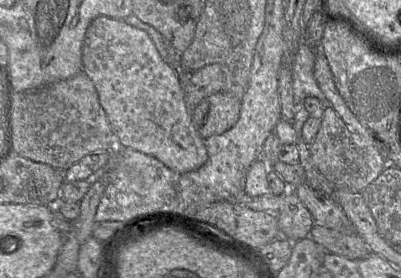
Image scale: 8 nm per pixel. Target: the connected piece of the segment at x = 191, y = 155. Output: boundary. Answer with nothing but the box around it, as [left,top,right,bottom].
[82,16,208,175]

